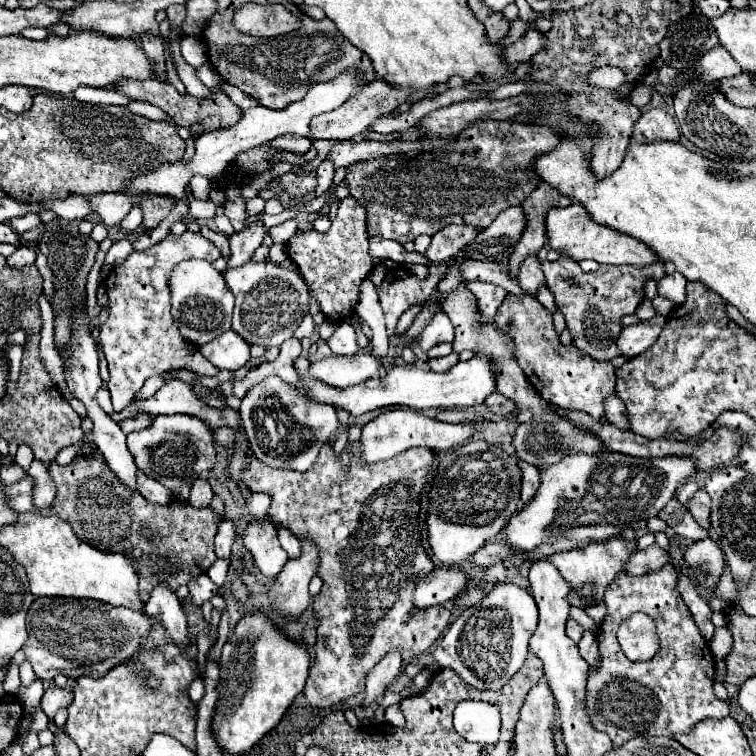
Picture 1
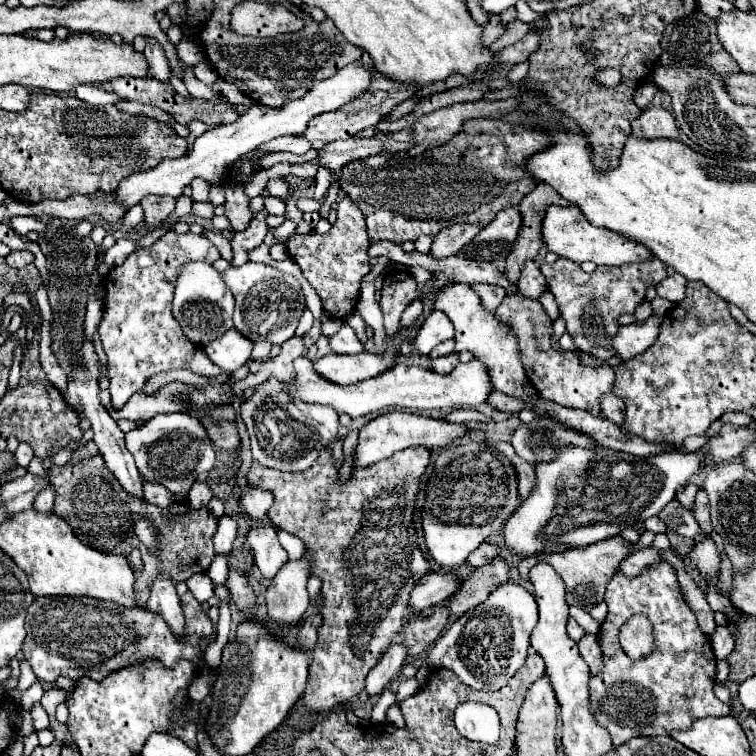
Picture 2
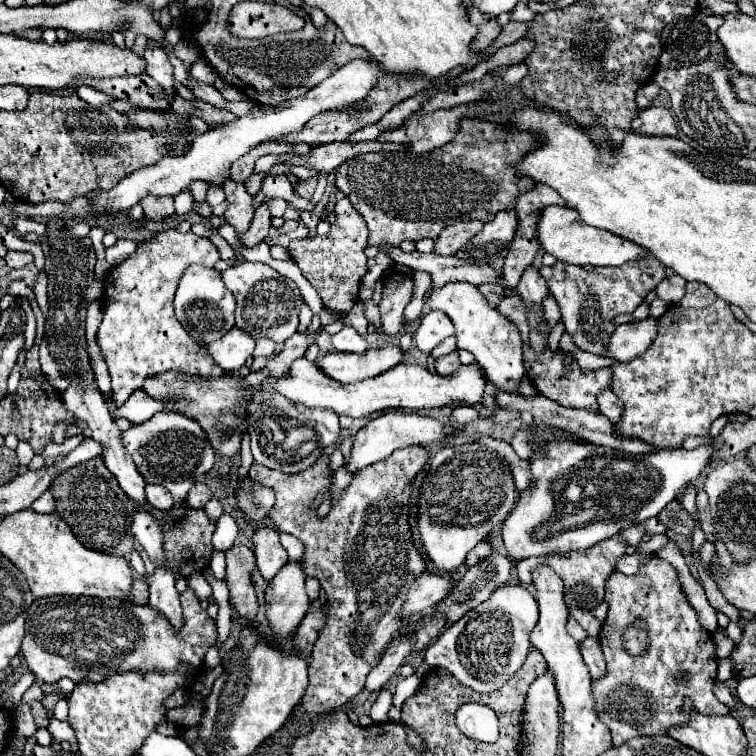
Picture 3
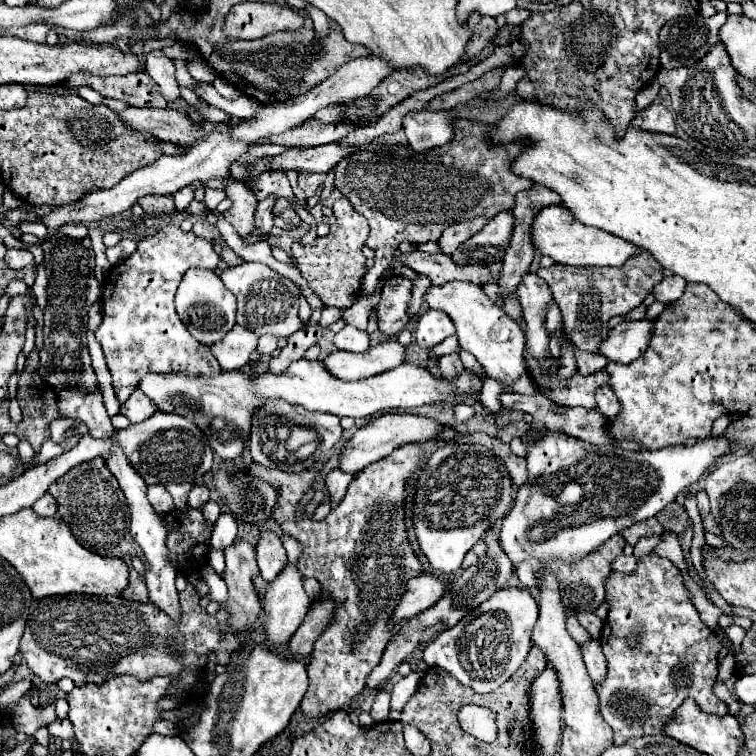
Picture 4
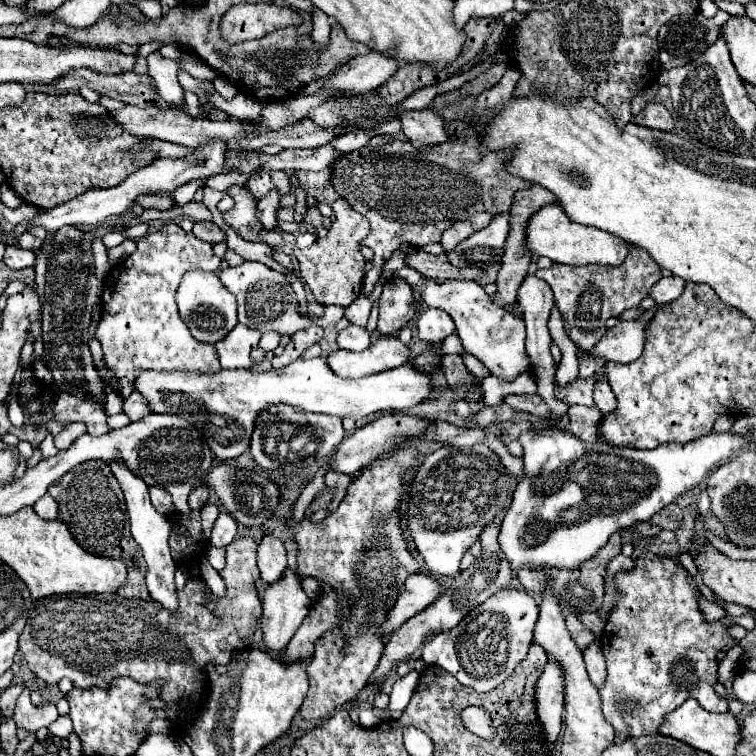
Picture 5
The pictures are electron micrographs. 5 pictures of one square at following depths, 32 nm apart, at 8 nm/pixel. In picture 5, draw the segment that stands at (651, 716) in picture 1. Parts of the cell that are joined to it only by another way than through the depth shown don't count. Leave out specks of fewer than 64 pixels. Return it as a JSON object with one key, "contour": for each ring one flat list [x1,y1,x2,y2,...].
{"contour":[[644,552,632,570,616,574,616,588,622,596,616,612,612,612,600,636,608,668,608,678,600,690,600,698,604,716,616,730,614,742,620,744,632,736,656,734,662,718,688,698,698,700,708,712,728,712,728,702,714,692,714,684,718,682,716,652,732,648,736,640,730,636,728,626,720,620,704,620,704,614,698,606,698,586,694,576,690,576,690,572,686,572,686,568,672,558,658,558,654,552]]}

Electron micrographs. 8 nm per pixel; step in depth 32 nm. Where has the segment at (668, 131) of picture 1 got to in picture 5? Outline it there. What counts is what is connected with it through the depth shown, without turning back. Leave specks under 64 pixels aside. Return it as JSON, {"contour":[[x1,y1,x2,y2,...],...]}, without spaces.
{"contour":[[648,102,644,110,634,118,634,122,640,126,656,128,656,130,666,130,666,132,674,130,674,120,670,112,664,108,664,104,660,102]]}

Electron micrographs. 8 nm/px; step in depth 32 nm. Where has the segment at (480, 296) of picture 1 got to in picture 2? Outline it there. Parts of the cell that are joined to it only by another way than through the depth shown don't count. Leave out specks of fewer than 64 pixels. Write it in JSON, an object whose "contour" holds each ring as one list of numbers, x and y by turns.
{"contour":[[476,284,472,288,480,294,484,306,488,310,492,310,492,312,498,308,498,304,502,302,502,298,506,296,506,290,502,286,494,286,494,284]]}

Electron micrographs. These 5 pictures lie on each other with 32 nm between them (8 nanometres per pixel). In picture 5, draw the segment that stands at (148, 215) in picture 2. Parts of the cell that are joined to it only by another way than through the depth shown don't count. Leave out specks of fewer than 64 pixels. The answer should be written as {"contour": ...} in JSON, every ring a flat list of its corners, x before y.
{"contour":[[138,196,136,202,142,208,158,208,158,210,168,210,174,206,174,200,170,196]]}

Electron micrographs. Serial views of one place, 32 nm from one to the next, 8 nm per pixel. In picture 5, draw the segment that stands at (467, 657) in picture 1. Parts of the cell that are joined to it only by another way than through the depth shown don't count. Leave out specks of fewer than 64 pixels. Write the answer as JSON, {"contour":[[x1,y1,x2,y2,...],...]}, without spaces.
{"contour":[[500,590,492,598,488,598,484,604,468,612,460,624,448,632,436,634,432,640,428,640,422,646,422,660,426,664,440,664,444,670,448,670,460,684,474,688,476,692,490,692,500,682,508,678,508,674,516,668,516,664,526,656,532,638,534,638,534,626,538,620,538,606,534,598,526,590]]}

